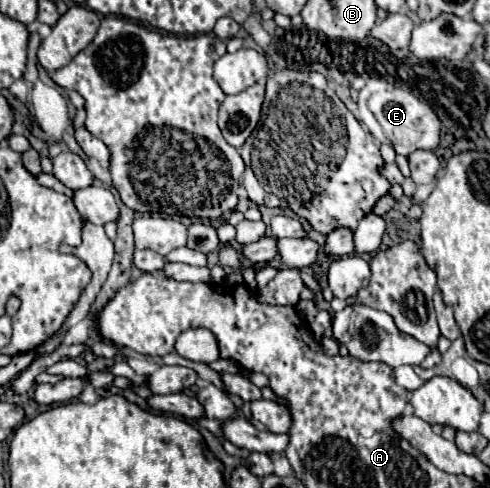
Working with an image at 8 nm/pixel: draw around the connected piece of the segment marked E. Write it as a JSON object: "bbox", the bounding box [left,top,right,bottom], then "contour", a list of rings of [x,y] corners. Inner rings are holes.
{"bbox":[357,77,441,156],"contour":[[[371,77],[359,91],[357,105],[360,120],[373,134],[374,140],[379,144],[391,144],[399,155],[408,156],[418,149],[434,150],[439,145],[441,121],[437,113],[409,89],[391,85],[381,77]]]}

